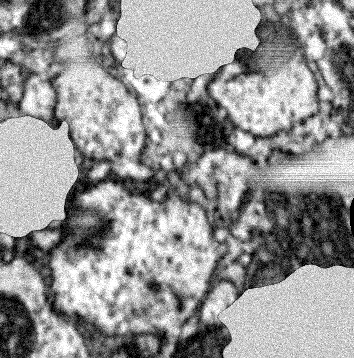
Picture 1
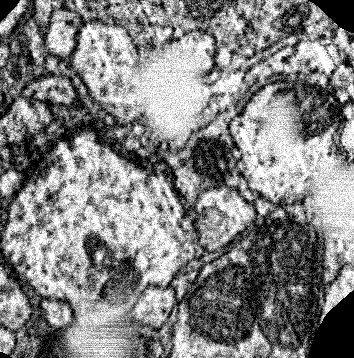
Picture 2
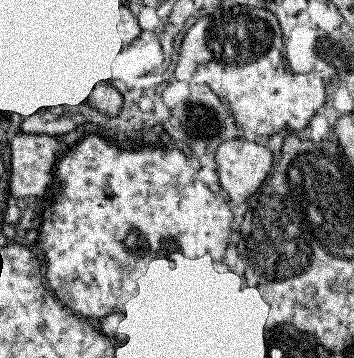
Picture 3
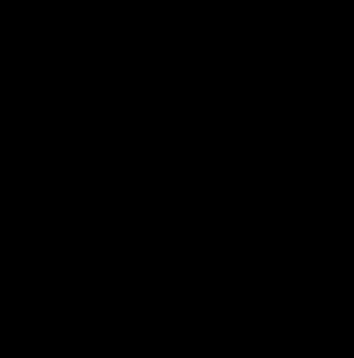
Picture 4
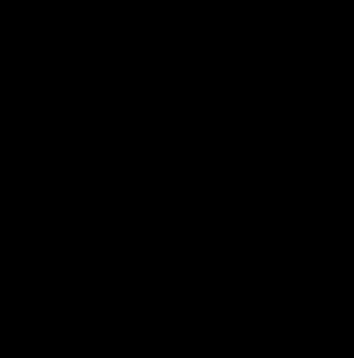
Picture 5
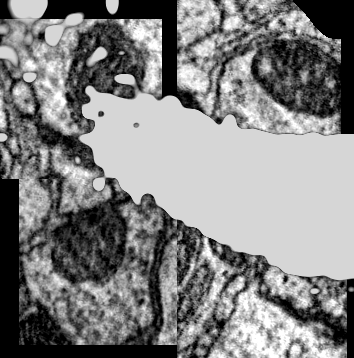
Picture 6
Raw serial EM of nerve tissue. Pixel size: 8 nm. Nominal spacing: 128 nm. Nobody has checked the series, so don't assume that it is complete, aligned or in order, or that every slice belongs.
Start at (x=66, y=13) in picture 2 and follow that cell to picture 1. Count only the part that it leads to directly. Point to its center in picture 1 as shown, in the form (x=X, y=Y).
(x=38, y=103)

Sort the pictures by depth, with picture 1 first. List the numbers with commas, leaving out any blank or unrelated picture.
1, 2, 3, 6

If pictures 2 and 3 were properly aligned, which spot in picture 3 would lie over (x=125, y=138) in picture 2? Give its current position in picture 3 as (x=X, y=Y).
(x=121, y=138)

